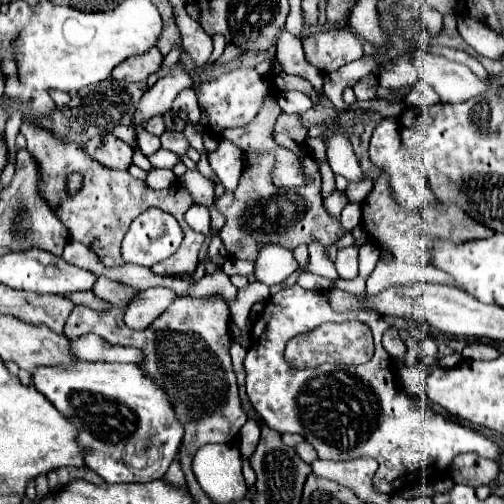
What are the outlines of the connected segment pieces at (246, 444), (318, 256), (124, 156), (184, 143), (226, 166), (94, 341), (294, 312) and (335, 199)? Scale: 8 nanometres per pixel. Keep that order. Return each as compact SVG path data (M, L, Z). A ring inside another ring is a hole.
M246 420L246 424L240 430L240 452L248 458L252 450L256 448L256 442L260 438L260 426L254 420Z
M312 240L308 244L308 252L310 252L310 260L308 260L308 266L306 266L308 272L330 278L330 280L338 278L338 274L334 270L334 264L332 264L332 260L328 256L328 250L318 240Z
M88 140L86 152L106 168L128 170L132 164L132 148L122 140Z
M166 130L160 136L160 140L162 140L162 148L166 148L166 150L178 154L178 156L184 156L188 152L188 148L190 148L188 138L182 132L170 132L170 130Z
M220 140L218 148L208 156L212 170L226 188L226 192L236 190L242 174L242 150L228 140Z
M84 334L82 338L70 340L70 354L78 360L90 360L90 362L132 362L138 364L142 360L142 354L136 348L122 348L114 346L110 342L100 340L96 334Z
M302 286L284 288L278 294L270 296L266 300L262 316L254 322L250 332L250 350L244 360L246 368L246 392L256 408L256 412L262 416L262 420L276 432L292 432L304 436L314 450L318 452L318 458L322 460L352 460L352 458L364 458L370 456L378 462L378 470L374 474L374 488L382 494L394 494L402 486L406 486L412 476L416 476L422 468L434 468L440 472L446 472L452 458L462 452L476 452L484 458L498 458L498 446L474 430L452 422L450 418L444 418L442 414L430 414L426 412L422 404L416 406L416 402L404 394L404 390L398 384L396 372L390 366L390 354L382 346L382 334L388 330L388 322L376 314L368 312L352 312L352 314L336 314L328 306L328 300L318 290L304 290ZM358 320L370 326L374 334L374 356L366 364L360 366L340 366L340 364L322 364L318 368L308 370L294 370L284 360L284 346L286 336L298 336L310 332L314 326L326 324L326 322L350 322Z
M335 190L329 197L324 200L324 206L328 213L334 217L340 219L341 212L345 205L348 203L348 199L344 194Z

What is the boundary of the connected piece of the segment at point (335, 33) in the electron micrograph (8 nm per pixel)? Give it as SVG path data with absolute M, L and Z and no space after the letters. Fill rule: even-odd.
M330 26L330 30L310 32L302 38L306 60L320 72L330 74L340 66L362 58L362 40L346 28Z

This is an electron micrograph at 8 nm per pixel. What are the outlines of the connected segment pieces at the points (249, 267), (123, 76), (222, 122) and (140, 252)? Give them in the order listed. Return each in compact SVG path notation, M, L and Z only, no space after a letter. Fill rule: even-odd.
M226 258L226 262L222 264L222 270L232 276L232 274L244 274L244 276L250 276L254 274L254 262L250 260L232 260L232 258Z
M152 46L150 50L146 50L144 54L136 54L126 58L124 62L120 62L114 70L112 70L112 78L116 80L124 80L124 82L138 82L138 80L146 80L150 74L158 72L162 62L162 54L156 46Z
M244 66L218 74L212 80L196 82L196 96L198 96L200 110L202 114L208 116L206 128L216 138L220 138L226 128L238 128L252 122L252 118L256 118L256 114L260 112L268 92L270 92L268 80L262 78L254 68L244 68Z
M148 208L132 222L124 236L124 260L150 268L174 254L182 236L184 232L172 214Z

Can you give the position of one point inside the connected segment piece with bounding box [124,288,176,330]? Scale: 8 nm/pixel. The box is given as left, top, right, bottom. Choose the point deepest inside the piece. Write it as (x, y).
(152, 302)

